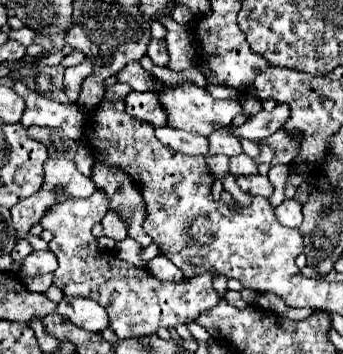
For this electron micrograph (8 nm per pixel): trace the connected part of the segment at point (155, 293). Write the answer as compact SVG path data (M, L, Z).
M96 190L88 198L66 198L64 202L58 202L56 206L52 206L52 210L48 210L48 214L44 214L40 226L54 234L54 238L48 244L58 258L58 270L54 272L54 286L58 286L66 296L84 296L98 302L108 312L110 328L118 334L118 338L140 338L140 336L156 334L158 328L174 328L178 324L194 322L196 316L200 316L204 310L214 308L220 302L220 296L212 286L212 280L216 276L212 272L184 278L182 282L164 282L152 276L150 272L146 272L144 268L136 268L128 264L126 260L118 258L114 252L102 250L98 246L98 240L92 236L92 226L94 222L100 222L106 212L108 212L108 198L104 198L100 190Z

